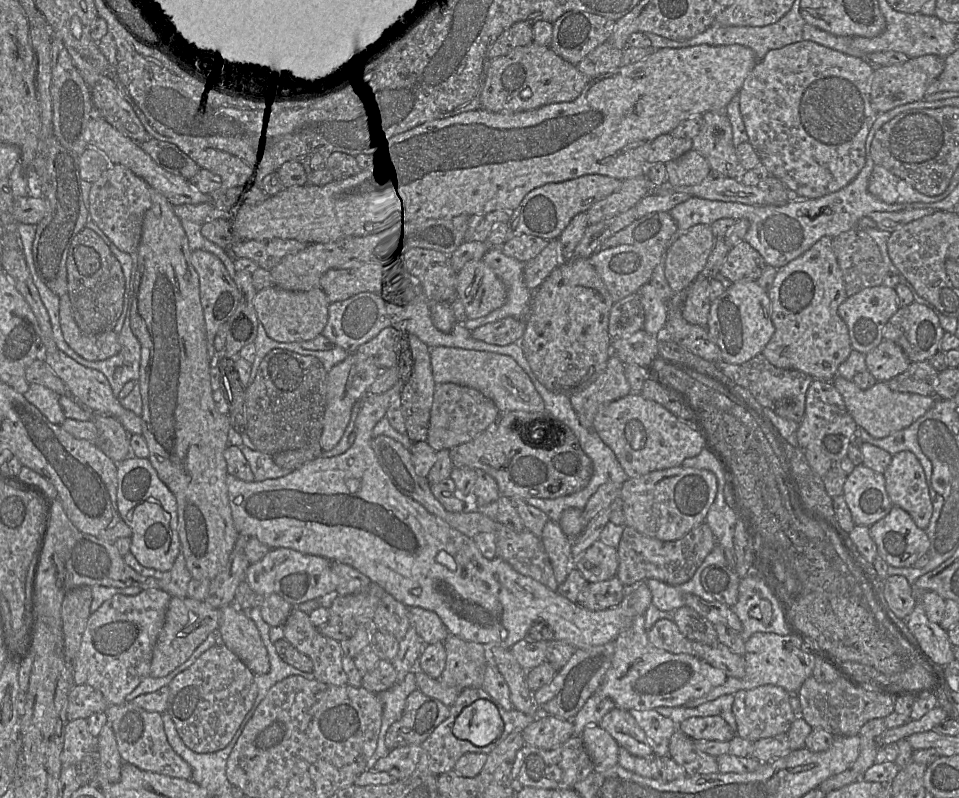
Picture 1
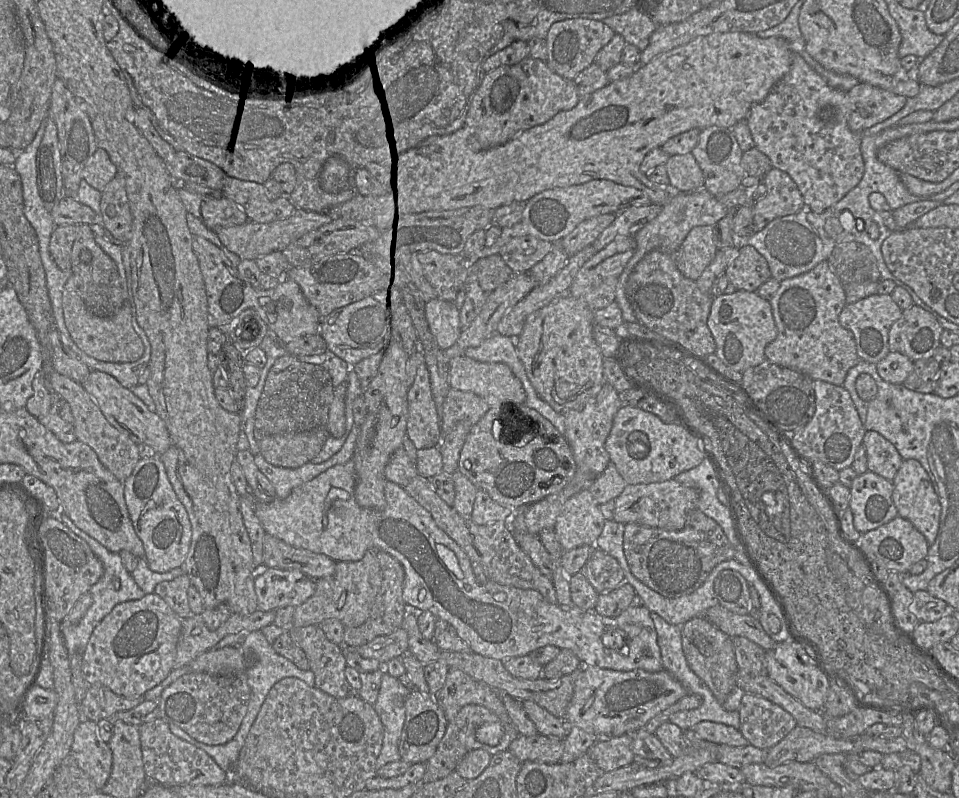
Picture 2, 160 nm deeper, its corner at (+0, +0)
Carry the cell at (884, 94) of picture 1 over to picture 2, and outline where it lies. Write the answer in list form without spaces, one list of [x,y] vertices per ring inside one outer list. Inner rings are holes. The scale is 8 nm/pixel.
[[[859,82],[847,92],[850,102],[849,128],[862,133],[897,113],[908,98]]]

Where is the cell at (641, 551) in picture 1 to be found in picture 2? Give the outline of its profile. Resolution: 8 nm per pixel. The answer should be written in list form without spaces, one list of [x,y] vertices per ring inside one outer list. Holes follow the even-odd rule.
[[[698,509],[690,511],[680,531],[668,531],[634,523],[625,524],[624,553],[636,579],[667,598],[697,590],[721,562],[734,559],[735,549],[716,521]]]

